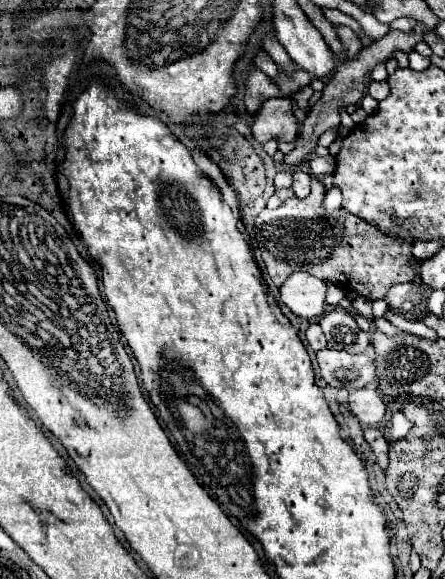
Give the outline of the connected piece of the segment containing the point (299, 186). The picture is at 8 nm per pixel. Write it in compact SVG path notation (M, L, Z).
M296 171L294 173L294 183L292 183L292 189L296 193L296 197L306 197L310 193L310 175L304 173L304 171Z

